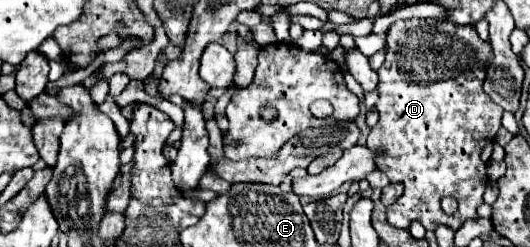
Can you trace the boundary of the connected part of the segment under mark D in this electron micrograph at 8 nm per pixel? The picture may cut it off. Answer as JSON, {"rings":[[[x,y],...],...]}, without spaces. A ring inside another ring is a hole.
{"rings":[[[409,19],[409,21],[397,21],[397,23],[391,25],[391,29],[387,31],[387,47],[389,47],[387,59],[385,59],[385,63],[383,63],[383,65],[379,67],[379,71],[377,71],[377,73],[379,73],[379,85],[377,85],[377,89],[379,89],[379,101],[377,101],[379,121],[377,121],[375,127],[371,127],[371,133],[369,133],[369,137],[367,137],[367,145],[369,145],[371,149],[383,147],[383,149],[387,151],[387,155],[379,159],[379,171],[383,171],[383,173],[389,177],[389,181],[393,181],[393,183],[401,181],[401,183],[405,185],[403,195],[401,195],[391,207],[387,207],[387,221],[389,221],[391,225],[403,227],[403,229],[407,229],[411,221],[421,221],[427,231],[433,231],[433,229],[435,229],[437,225],[441,225],[441,223],[443,223],[443,225],[449,225],[449,227],[453,227],[453,229],[459,229],[467,219],[477,219],[477,207],[483,203],[483,191],[485,191],[487,181],[489,181],[489,179],[487,179],[487,165],[485,165],[485,161],[481,159],[481,149],[483,149],[489,141],[493,141],[495,135],[497,135],[497,131],[501,129],[503,109],[501,109],[497,103],[493,103],[489,95],[483,93],[485,67],[491,63],[491,55],[493,55],[491,45],[489,45],[487,41],[479,39],[479,35],[477,35],[477,31],[475,31],[473,25],[471,25],[471,27],[455,27],[455,25],[451,25],[451,23],[443,23],[441,19]],[[421,65],[445,65],[445,69],[437,68],[433,71],[427,71],[424,67],[421,67]],[[445,195],[455,197],[457,203],[459,203],[459,209],[457,209],[453,215],[445,215],[445,211],[441,209],[441,199],[443,199]]]}

